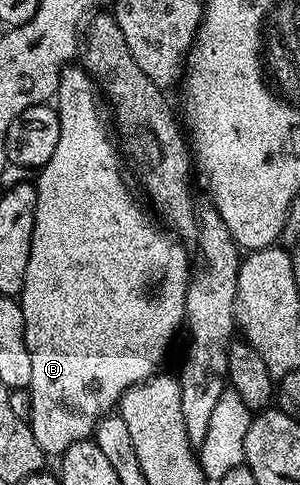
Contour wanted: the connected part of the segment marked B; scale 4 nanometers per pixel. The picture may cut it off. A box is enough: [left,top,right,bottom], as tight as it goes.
[19,64,191,456]

